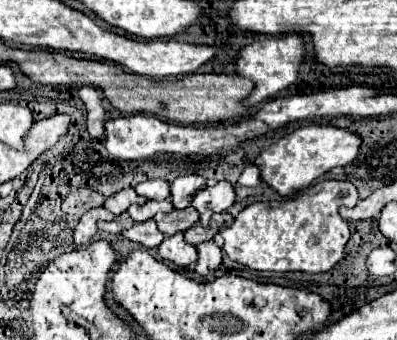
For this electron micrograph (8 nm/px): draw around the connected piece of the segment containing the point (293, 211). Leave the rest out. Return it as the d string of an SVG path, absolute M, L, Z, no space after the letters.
M320 180L310 186L298 198L276 200L276 202L254 202L246 206L234 220L232 226L220 228L224 236L224 252L230 260L252 268L252 270L302 270L302 272L328 272L344 256L344 246L350 238L348 222L340 216L340 206L354 206L358 202L358 190L348 180Z

